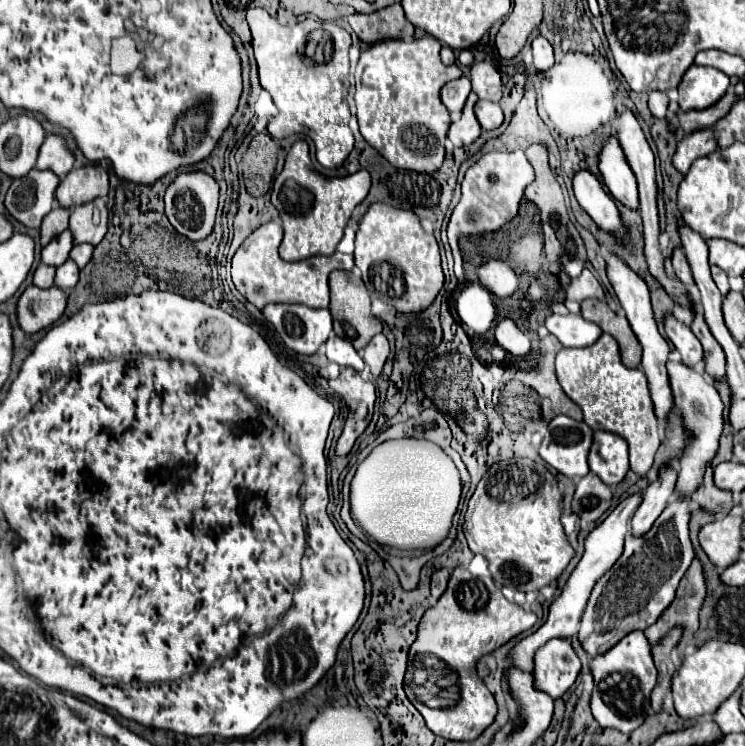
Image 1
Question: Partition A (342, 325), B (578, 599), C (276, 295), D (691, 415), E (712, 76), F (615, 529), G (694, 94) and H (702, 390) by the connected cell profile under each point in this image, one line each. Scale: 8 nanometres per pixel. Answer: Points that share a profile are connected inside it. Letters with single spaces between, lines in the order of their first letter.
A
B F
C
D H
E G

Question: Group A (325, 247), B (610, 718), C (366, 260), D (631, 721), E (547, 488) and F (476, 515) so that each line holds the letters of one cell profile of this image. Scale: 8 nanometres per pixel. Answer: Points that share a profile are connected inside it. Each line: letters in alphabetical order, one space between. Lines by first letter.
A
B D
C
E F

